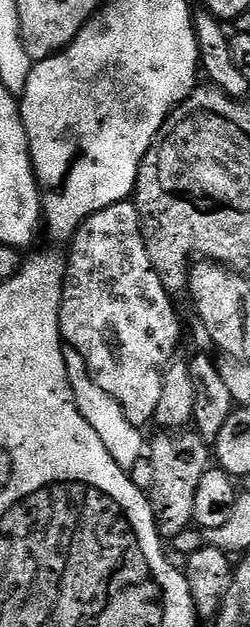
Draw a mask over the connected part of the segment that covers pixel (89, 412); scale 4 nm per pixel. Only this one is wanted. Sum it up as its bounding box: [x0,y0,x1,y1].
[62,347,148,470]

